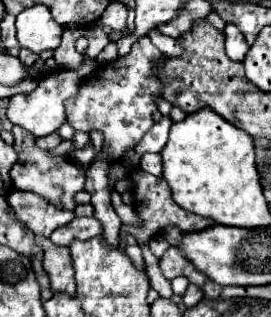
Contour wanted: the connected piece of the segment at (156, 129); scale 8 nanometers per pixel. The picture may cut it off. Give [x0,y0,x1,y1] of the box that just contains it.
[135,116,171,158]

